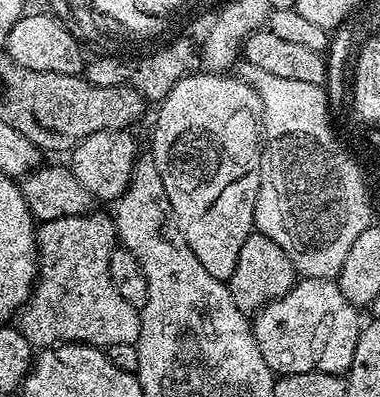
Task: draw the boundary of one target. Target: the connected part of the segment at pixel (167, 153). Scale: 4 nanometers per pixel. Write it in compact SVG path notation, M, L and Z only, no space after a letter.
M188 72L177 84L173 85L166 99L158 103L159 115L155 118L155 131L151 134L151 150L149 156L157 164L157 172L161 172L161 184L165 184L165 196L169 196L169 204L173 204L173 212L189 248L193 248L193 256L201 260L201 265L209 276L217 276L217 280L227 282L237 268L237 256L241 256L241 248L245 240L255 230L255 201L259 195L261 184L261 156L263 155L263 102L259 93L250 81L242 82L239 78L230 78L227 72Z

